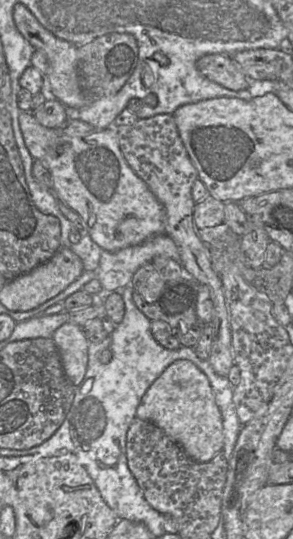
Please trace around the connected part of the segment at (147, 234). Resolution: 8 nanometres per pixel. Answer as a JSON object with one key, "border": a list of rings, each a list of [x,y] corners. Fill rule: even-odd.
{"border":[[[21,111],[19,125],[30,154],[34,159],[44,163],[49,170],[52,177],[52,191],[57,200],[64,201],[81,216],[87,233],[102,250],[115,252],[165,233],[164,208],[125,160],[118,143],[116,132],[118,127],[113,125],[91,134],[72,136],[66,134],[61,128],[44,127],[31,111]]]}

